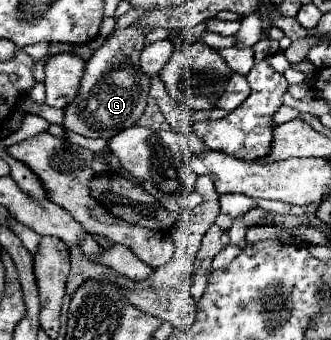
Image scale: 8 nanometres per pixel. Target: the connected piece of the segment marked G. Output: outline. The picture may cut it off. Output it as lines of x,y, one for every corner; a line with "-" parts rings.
141,25
117,29
107,37
105,45
91,55
91,59
85,65
77,95
63,109
65,113
63,127
67,131
85,137
101,137
109,141
119,131
135,125
135,121
145,111
149,97
149,83
151,83
143,75
139,65
141,47
147,33
151,33
151,29
145,29

